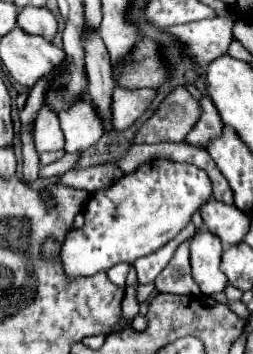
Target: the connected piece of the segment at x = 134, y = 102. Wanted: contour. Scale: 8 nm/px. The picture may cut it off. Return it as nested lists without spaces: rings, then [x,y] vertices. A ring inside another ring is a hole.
[[[114,89],[112,93],[112,117],[114,129],[126,131],[130,129],[154,101],[154,89]]]

